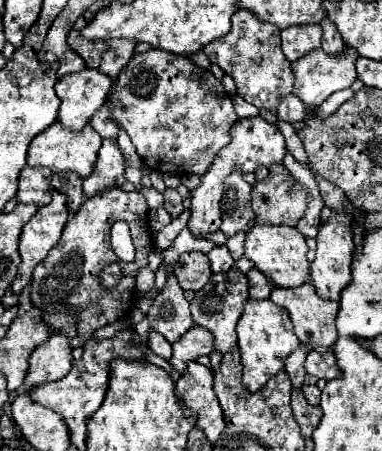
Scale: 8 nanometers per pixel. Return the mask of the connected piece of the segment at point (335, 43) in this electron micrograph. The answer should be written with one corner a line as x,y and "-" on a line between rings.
324,18
320,26
322,26
322,32
324,32
322,34
322,50
326,54
338,54
338,52
342,52
344,40
342,40
338,28
334,28
334,22
328,20
328,18

